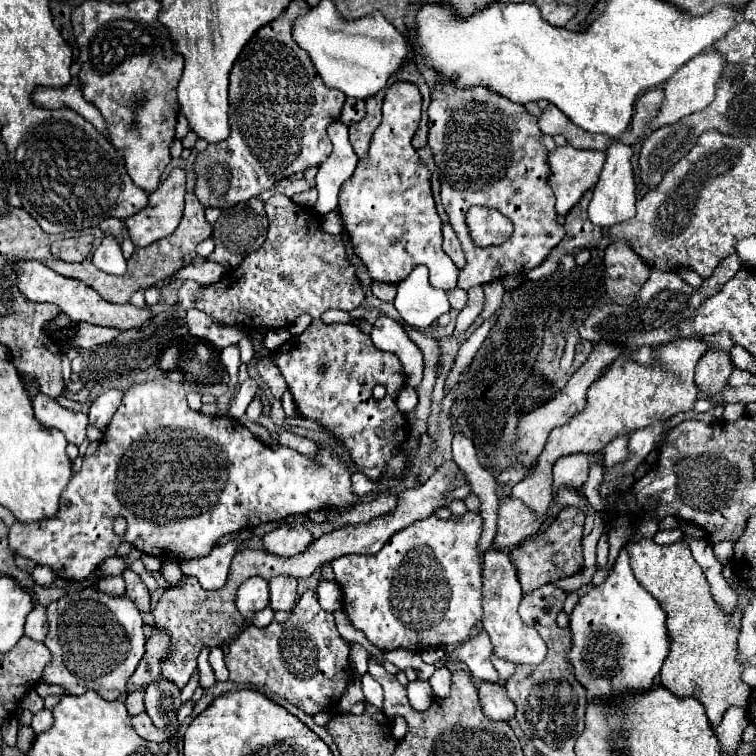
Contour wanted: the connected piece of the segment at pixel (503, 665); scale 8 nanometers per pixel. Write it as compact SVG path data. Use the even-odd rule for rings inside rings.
M490 656L490 660L492 660L492 664L494 664L494 668L496 668L496 672L498 672L498 676L502 678L502 680L508 680L508 676L514 672L514 664L510 664L510 662L506 662L506 660L502 660L502 658L496 658L496 656Z

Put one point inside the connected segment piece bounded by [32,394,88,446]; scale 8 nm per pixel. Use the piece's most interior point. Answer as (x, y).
(73, 425)

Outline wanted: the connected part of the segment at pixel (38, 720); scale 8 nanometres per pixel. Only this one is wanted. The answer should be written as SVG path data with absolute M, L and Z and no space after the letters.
M44 708L44 710L40 710L40 712L36 712L36 714L34 714L34 718L32 718L30 726L34 728L34 732L36 732L36 734L40 734L40 732L46 732L46 730L52 726L52 722L54 722L52 712Z

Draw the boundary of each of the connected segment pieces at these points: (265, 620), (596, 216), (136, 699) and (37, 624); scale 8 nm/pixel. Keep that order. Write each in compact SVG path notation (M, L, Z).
M268 606L268 608L264 608L262 612L258 612L258 614L254 616L254 626L264 628L264 626L268 626L272 620L274 620L274 610Z
M614 142L606 150L606 154L608 154L608 158L606 158L604 170L600 174L600 180L594 188L594 196L588 206L590 222L594 222L600 228L610 228L614 224L622 224L636 214L636 208L634 208L636 184L634 184L634 174L632 174L632 166L630 166L630 158L632 158L634 150L632 150L632 146L626 146L622 142Z
M134 690L134 692L130 692L130 694L126 696L124 704L126 704L130 716L140 714L140 712L144 710L144 692L142 692L142 690Z
M42 604L34 606L34 610L26 618L26 636L32 640L44 640L48 632L48 620L46 620L46 608Z

